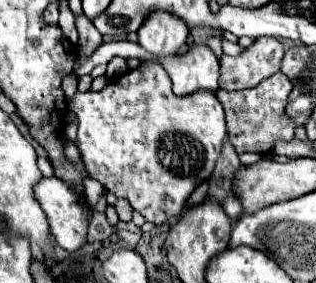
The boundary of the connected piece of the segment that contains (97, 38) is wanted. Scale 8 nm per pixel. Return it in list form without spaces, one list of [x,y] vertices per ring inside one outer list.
[[[76,17],[76,29],[80,33],[80,41],[76,45],[78,49],[78,55],[84,55],[84,57],[90,57],[100,45],[102,45],[102,35],[98,33],[98,29],[90,23],[88,17]]]

